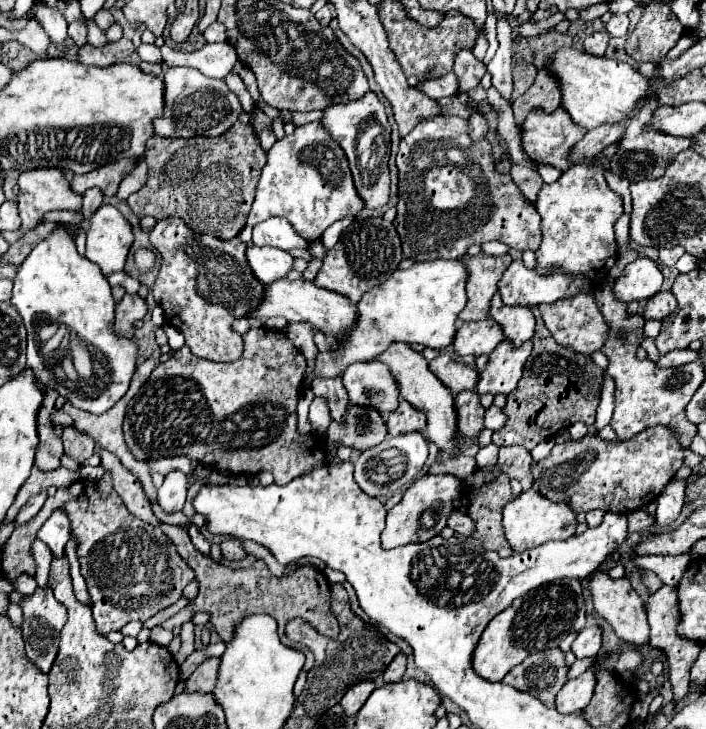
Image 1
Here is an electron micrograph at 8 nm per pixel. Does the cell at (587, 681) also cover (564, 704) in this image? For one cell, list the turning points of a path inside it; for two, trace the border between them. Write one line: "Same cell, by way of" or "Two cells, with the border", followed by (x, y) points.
Same cell, by way of (572, 695)

